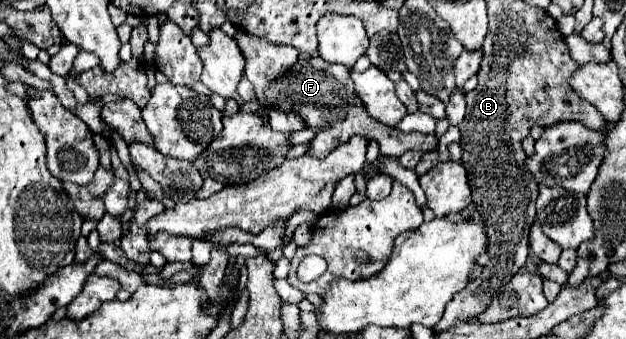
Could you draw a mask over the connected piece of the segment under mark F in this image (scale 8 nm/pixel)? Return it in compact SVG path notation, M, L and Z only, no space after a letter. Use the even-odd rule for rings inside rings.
M310 57L308 61L296 65L286 77L278 79L278 83L270 85L270 91L266 93L272 103L276 103L278 111L284 113L300 113L304 119L308 119L310 127L324 125L324 121L330 121L328 129L322 129L316 139L310 141L310 155L326 155L330 149L338 147L338 143L346 143L352 135L360 135L366 139L374 139L380 145L380 153L384 157L400 157L406 151L436 151L438 149L438 139L436 135L424 135L424 133L402 133L394 127L382 125L370 115L366 115L366 109L362 107L362 101L354 95L348 69L344 65L334 65L326 63L322 57ZM324 107L324 111L322 111Z

